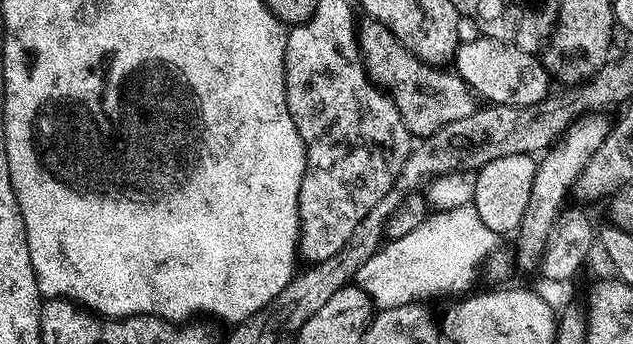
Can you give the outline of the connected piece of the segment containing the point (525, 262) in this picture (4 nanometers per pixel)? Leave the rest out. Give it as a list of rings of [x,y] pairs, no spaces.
[[[587,113],[579,116],[570,127],[561,132],[562,140],[537,160],[535,177],[532,179],[531,197],[524,209],[523,219],[517,227],[518,255],[516,251],[516,267],[522,271],[534,271],[539,266],[545,242],[559,215],[564,211],[566,195],[573,192],[578,178],[584,173],[584,165],[592,161],[592,153],[604,145],[612,126],[612,119],[602,115],[606,113]]]

